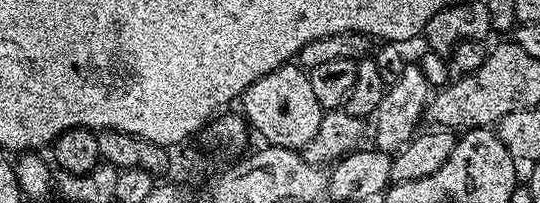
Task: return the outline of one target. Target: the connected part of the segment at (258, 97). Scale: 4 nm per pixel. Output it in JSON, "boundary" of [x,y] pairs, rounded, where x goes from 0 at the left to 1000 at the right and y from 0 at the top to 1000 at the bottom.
{"boundary":[[[537,305],[487,365],[443,483],[444,547],[465,616],[467,645],[485,670],[493,714],[507,729],[556,739],[583,680],[598,537],[576,443],[576,384],[570,350],[548,305]]]}

